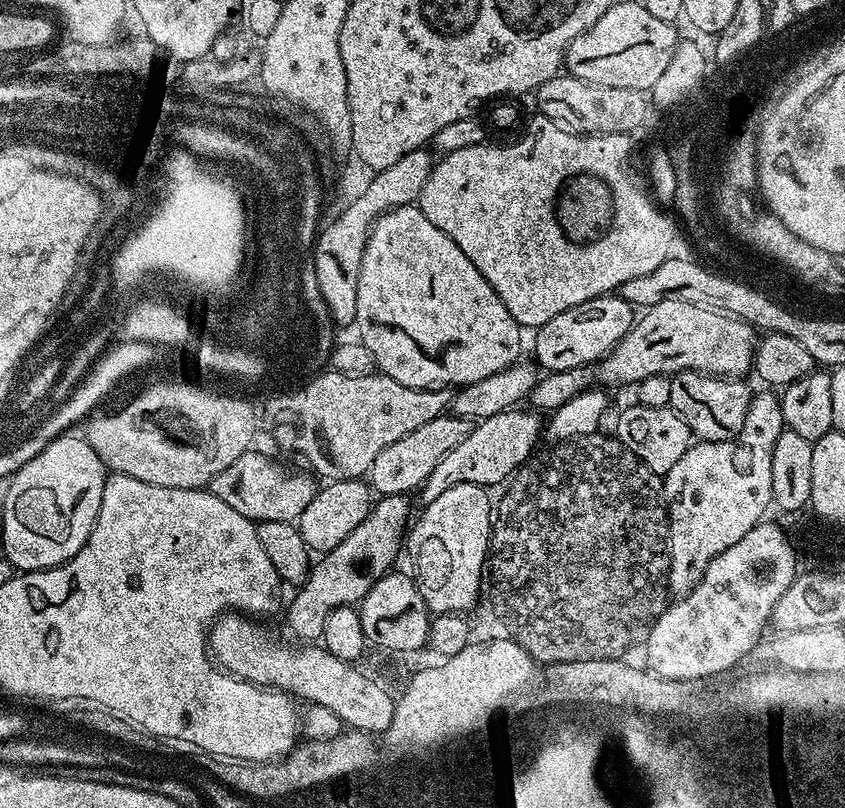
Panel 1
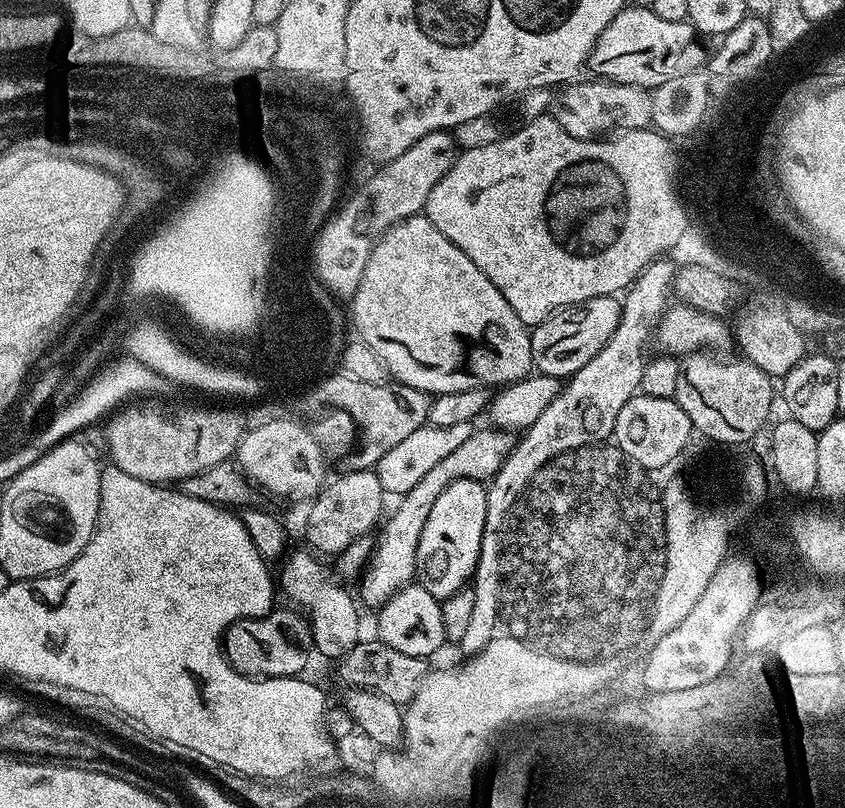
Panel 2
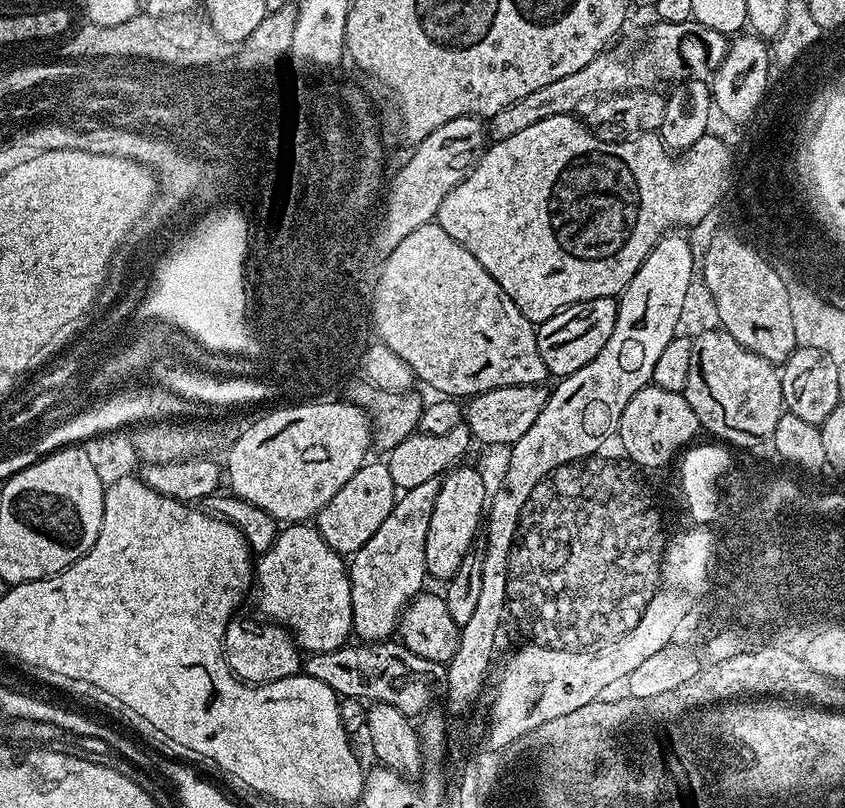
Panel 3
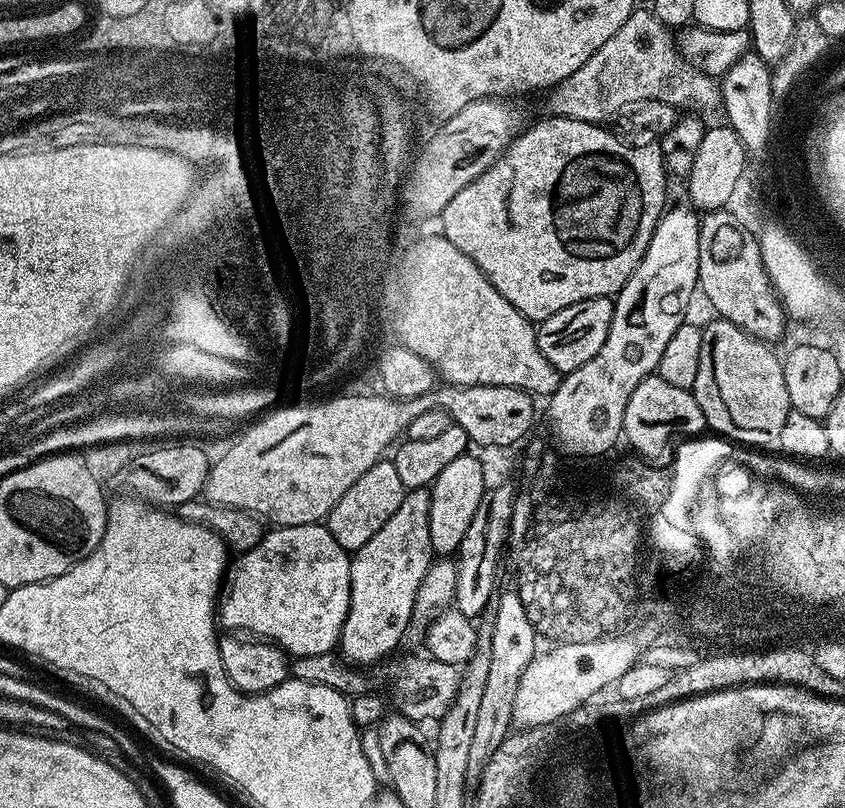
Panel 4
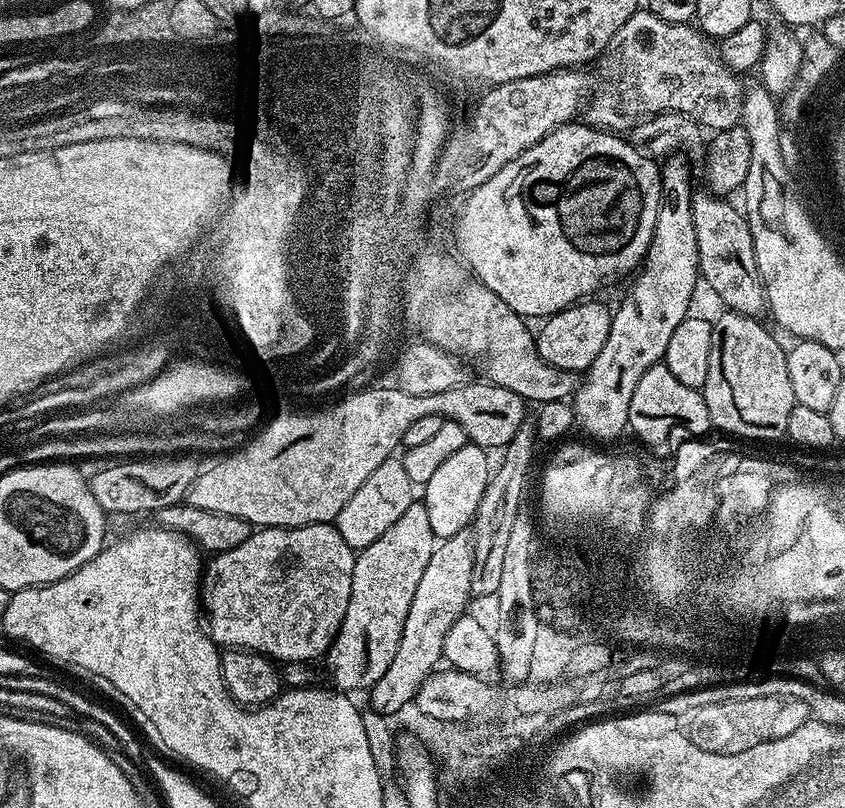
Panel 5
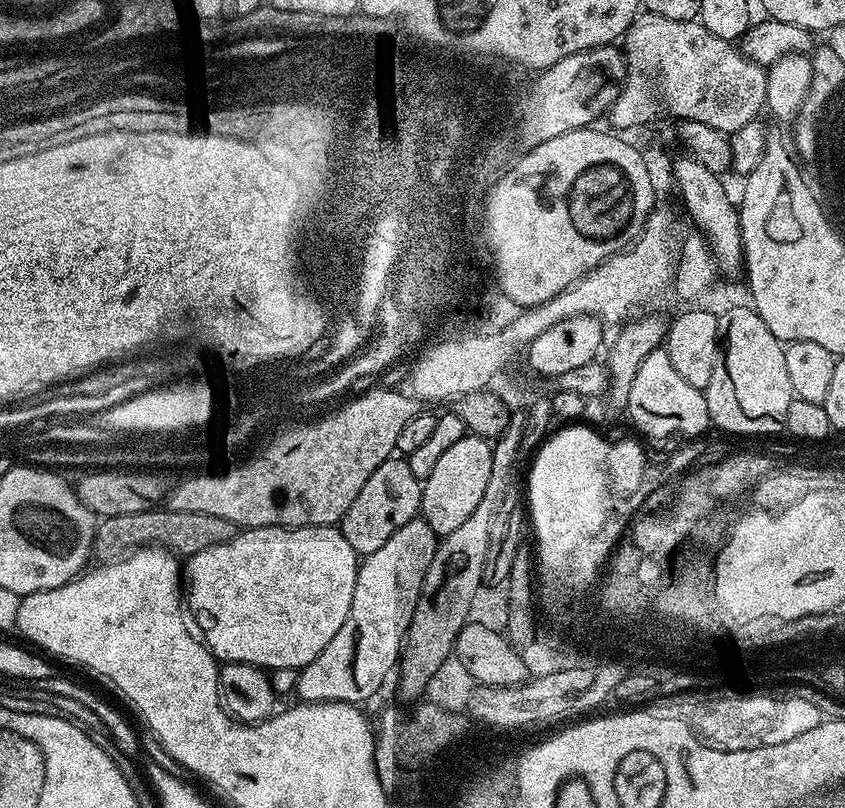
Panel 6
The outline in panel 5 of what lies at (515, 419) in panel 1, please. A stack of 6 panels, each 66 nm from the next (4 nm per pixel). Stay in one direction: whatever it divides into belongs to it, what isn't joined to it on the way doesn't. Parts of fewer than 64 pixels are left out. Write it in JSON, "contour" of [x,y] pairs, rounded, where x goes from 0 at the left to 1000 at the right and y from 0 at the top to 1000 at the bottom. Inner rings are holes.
{"contour":[[[489,621],[485,631],[480,631],[480,636],[452,661],[452,666],[421,683],[414,745],[405,775],[386,808],[394,853],[408,859],[430,858],[441,851],[447,839],[462,829],[462,819],[466,819],[466,809],[471,809],[471,795],[476,790],[476,775],[480,775],[480,760],[485,756],[490,730],[517,672],[501,623]]]}

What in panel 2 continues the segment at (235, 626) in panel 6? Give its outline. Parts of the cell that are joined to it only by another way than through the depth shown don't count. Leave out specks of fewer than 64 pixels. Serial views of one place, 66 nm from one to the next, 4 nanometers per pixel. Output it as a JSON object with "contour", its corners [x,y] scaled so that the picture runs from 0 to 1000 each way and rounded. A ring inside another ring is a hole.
{"contour":[[[346,681],[335,689],[334,697],[330,699],[330,702],[333,700],[331,713],[329,708],[330,731],[335,736],[337,733],[343,741],[351,743],[351,745],[346,745],[354,749],[362,759],[364,771],[369,775],[369,796],[373,806],[375,808],[379,806],[383,812],[404,814],[428,791],[428,783],[426,783],[427,754],[424,751],[418,734],[415,738],[406,728],[408,724],[395,712],[394,704],[389,699],[388,704],[382,698],[385,694],[378,687],[364,681],[359,682]]]}

